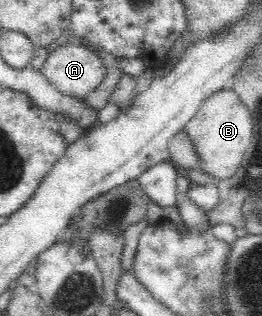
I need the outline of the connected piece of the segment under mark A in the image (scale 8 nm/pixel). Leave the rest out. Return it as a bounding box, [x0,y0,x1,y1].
[40,40,106,99]

